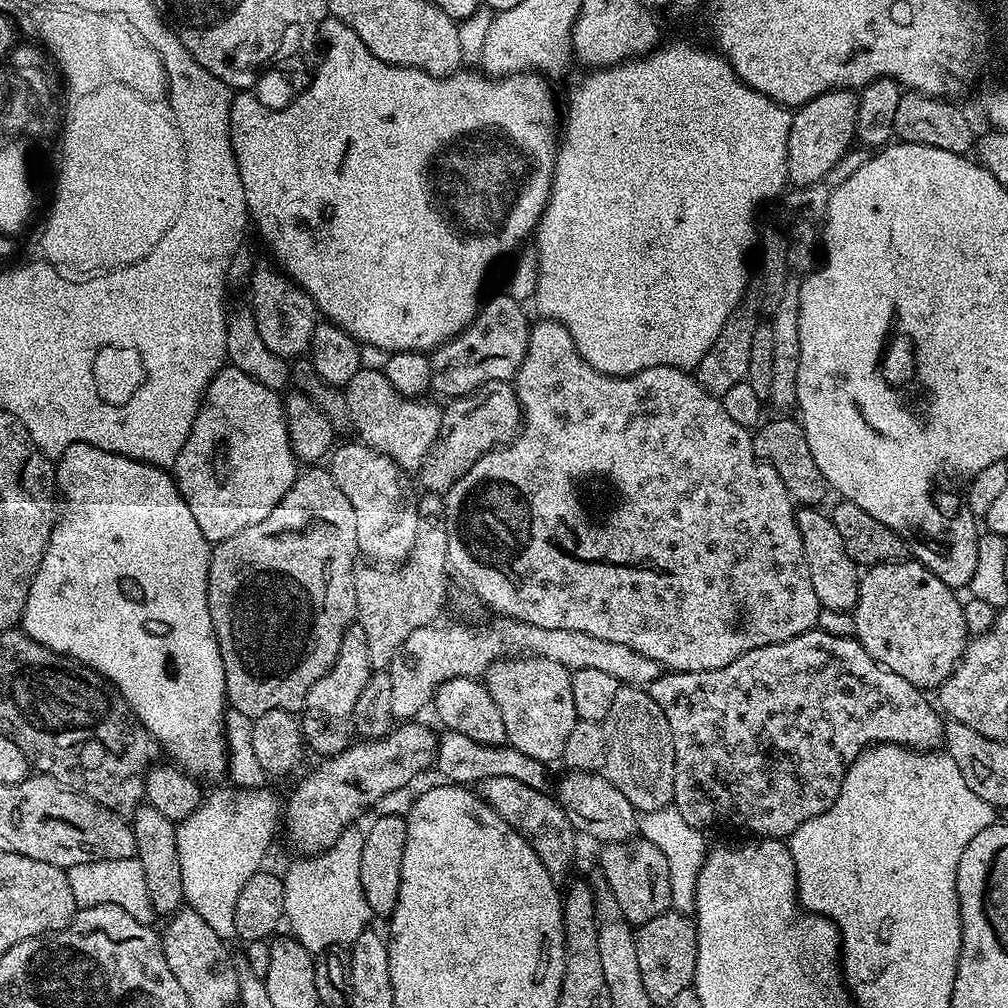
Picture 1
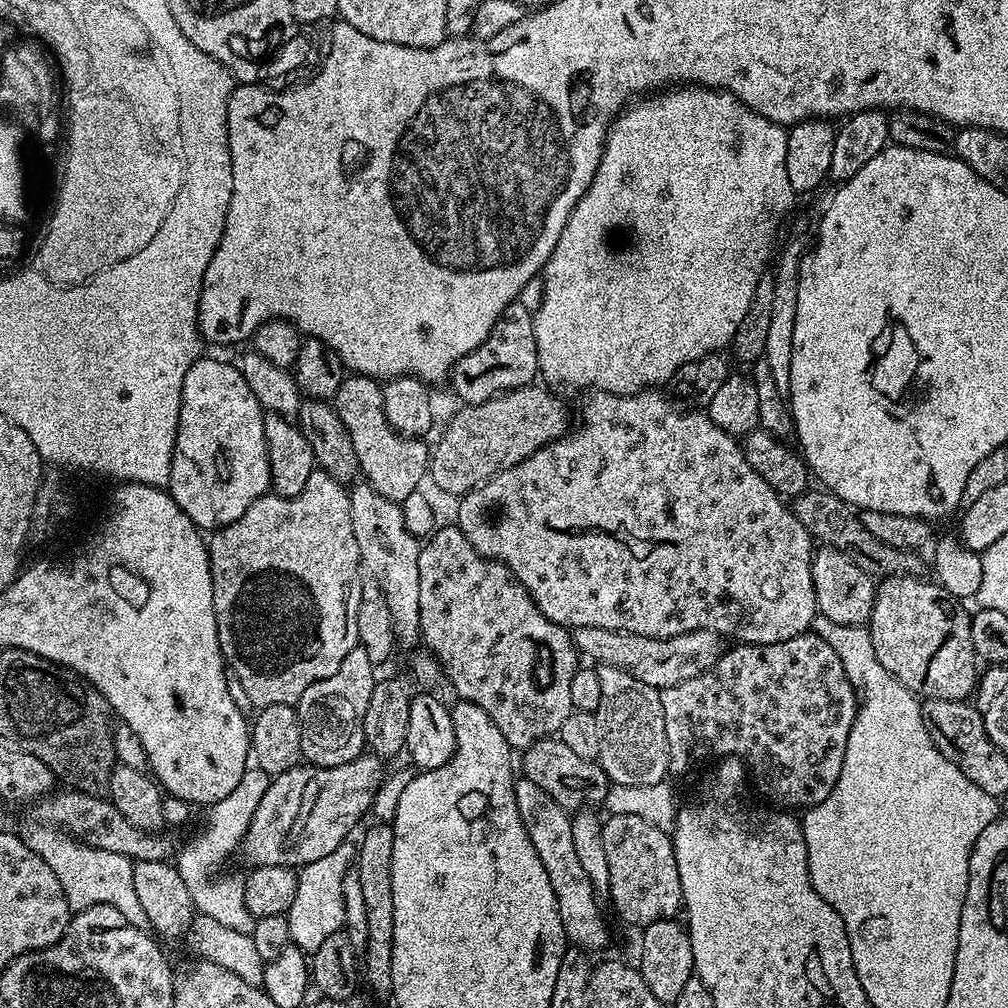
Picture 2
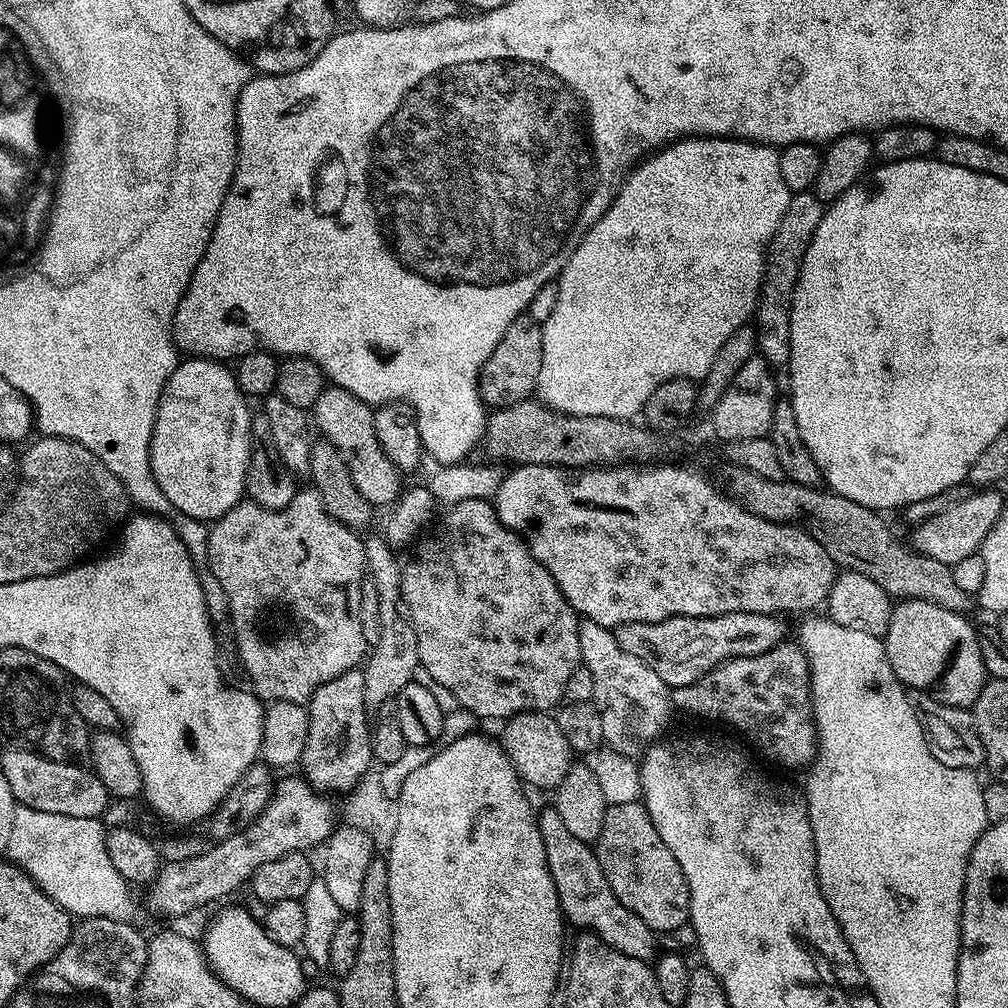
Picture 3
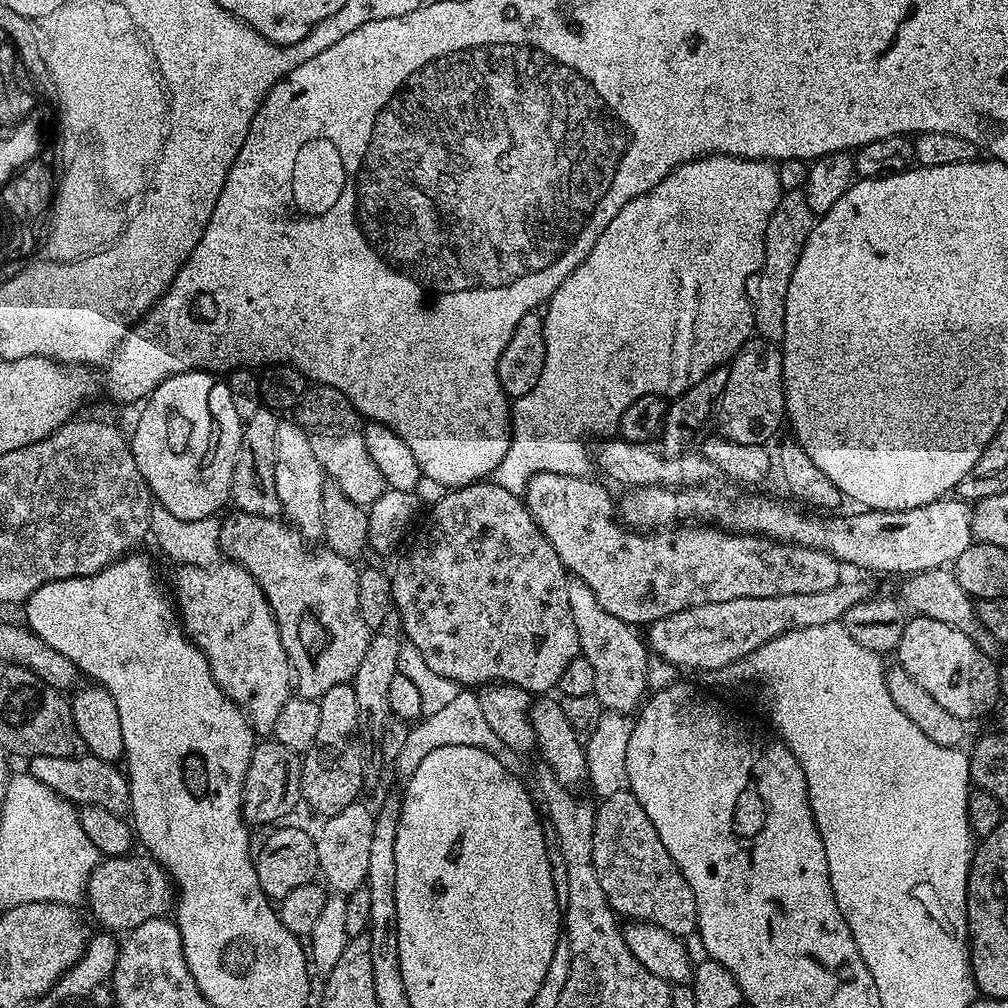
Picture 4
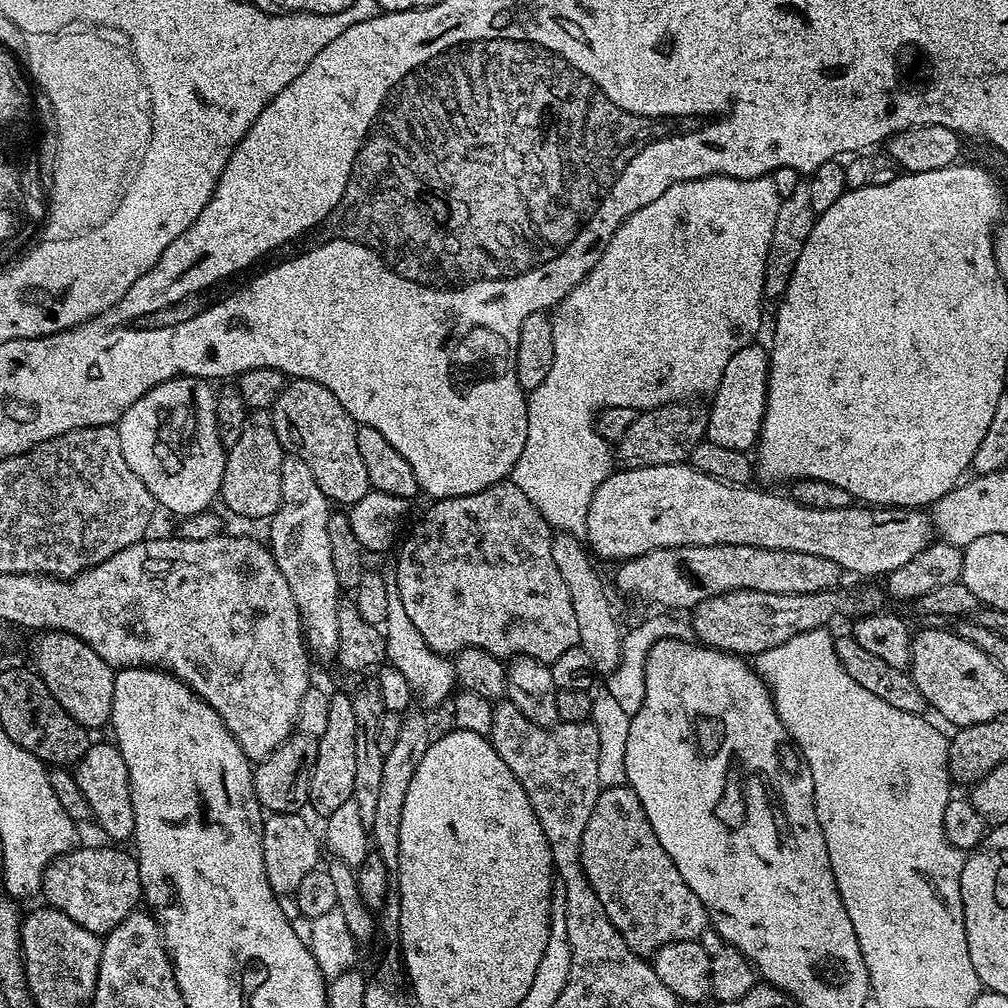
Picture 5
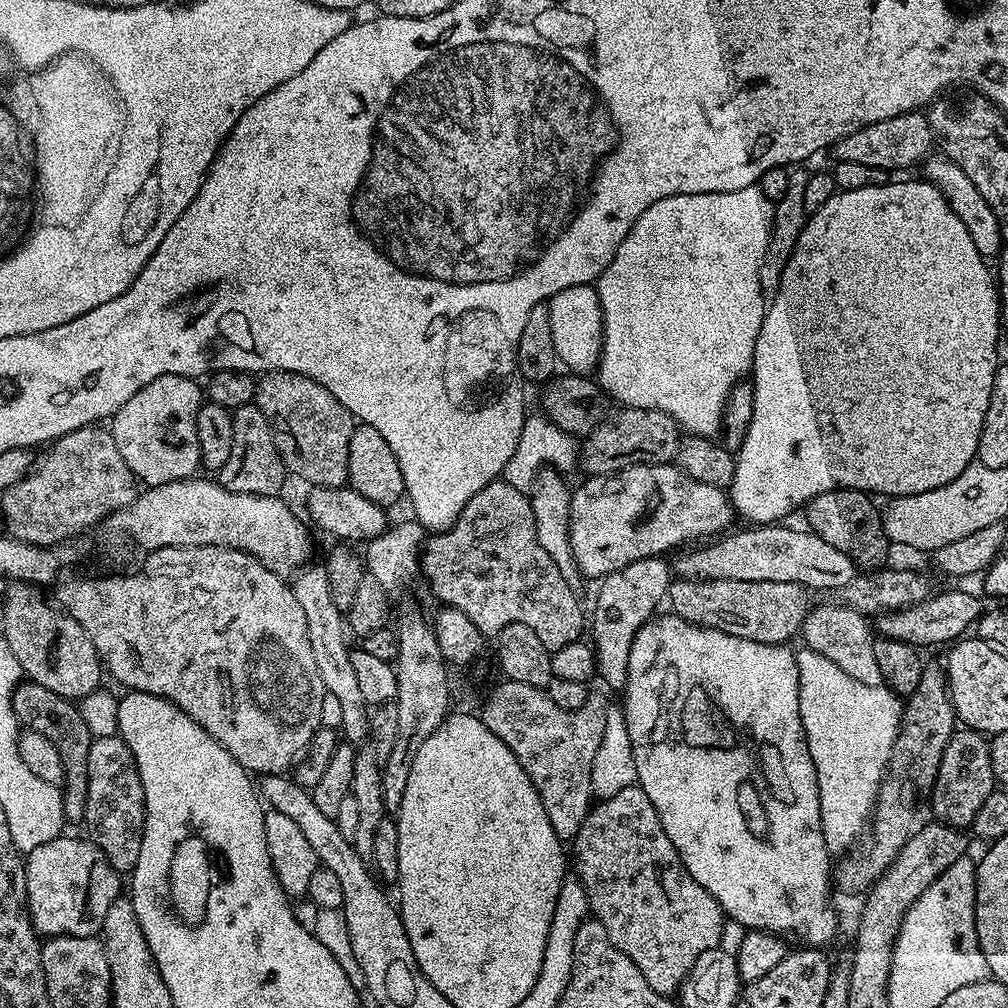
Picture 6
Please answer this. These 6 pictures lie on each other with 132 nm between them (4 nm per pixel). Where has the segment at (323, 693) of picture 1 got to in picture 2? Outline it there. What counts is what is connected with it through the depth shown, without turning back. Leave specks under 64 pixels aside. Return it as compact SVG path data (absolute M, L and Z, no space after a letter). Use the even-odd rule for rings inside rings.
M356 647L346 654L342 666L338 666L335 674L330 678L322 678L322 682L314 682L314 686L306 686L302 690L302 698L294 705L300 729L302 730L301 757L307 763L316 765L317 768L329 768L330 766L342 766L349 764L354 758L358 758L365 751L364 719L366 718L366 706L370 706L370 694L374 694L374 686L378 679L377 665L370 662L366 650Z

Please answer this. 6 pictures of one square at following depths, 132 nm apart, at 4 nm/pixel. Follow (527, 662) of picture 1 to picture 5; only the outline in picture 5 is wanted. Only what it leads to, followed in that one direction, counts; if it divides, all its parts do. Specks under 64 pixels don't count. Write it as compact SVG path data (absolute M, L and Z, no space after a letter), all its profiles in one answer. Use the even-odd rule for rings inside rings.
M511 479L500 480L478 494L429 505L412 533L403 537L404 545L403 540L399 545L394 581L410 621L433 651L448 658L467 648L481 648L491 656L523 654L551 665L566 650L579 645L574 602L570 602L570 590L566 590L566 582L554 566L554 529Z

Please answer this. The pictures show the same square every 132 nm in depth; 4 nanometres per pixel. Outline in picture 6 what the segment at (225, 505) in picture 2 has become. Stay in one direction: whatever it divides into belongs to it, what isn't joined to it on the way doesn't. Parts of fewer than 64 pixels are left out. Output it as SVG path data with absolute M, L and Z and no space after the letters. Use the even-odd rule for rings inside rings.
M190 376L154 378L154 382L142 386L142 390L111 417L114 446L118 446L118 454L122 454L126 466L130 466L141 485L169 484L197 475L196 468L201 467L196 431L202 388L196 384L199 383Z

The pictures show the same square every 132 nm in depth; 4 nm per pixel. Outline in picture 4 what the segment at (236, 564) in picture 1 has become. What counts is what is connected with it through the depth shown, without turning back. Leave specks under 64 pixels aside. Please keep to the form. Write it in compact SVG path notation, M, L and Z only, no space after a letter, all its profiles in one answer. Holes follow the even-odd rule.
M232 510L228 517L223 517L220 520L220 547L223 555L231 563L240 564L252 575L254 582L258 582L258 586L276 619L278 634L282 638L282 646L286 650L288 661L292 664L295 691L308 700L319 700L326 694L326 690L330 690L330 686L349 683L352 677L356 675L358 666L362 663L362 657L366 655L366 646L371 642L374 635L373 629L368 628L366 622L362 622L362 613L358 610L358 578L360 573L357 565L353 561L334 554L327 546L313 546L283 519L262 518L258 514L246 514L239 510Z

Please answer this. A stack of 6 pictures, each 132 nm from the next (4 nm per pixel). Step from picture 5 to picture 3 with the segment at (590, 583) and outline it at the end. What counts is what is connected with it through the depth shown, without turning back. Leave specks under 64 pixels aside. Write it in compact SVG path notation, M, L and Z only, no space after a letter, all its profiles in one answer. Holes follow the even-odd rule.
M580 620L578 630L580 663L594 677L594 694L591 703L596 705L602 718L604 744L626 757L640 758L649 747L661 739L660 731L668 724L670 713L670 689L642 658L626 654L618 646L618 638L611 628L595 624L592 620Z

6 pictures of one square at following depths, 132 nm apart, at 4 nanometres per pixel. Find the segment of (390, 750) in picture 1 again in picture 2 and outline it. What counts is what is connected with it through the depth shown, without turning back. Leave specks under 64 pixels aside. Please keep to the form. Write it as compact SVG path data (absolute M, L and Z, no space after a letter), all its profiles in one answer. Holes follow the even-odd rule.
M362 754L358 758L354 758L349 764L342 766L330 766L329 768L317 768L316 765L307 762L301 762L296 767L286 770L282 774L271 777L269 789L266 794L262 794L262 802L258 802L258 810L254 810L254 818L248 827L248 833L244 835L244 841L240 844L239 855L244 855L244 860L248 866L252 868L261 868L262 866L286 866L287 868L301 869L305 864L310 862L318 862L318 858L326 858L326 854L331 854L333 850L338 850L338 846L342 846L349 839L348 835L356 828L356 823L363 818L364 815L373 811L376 803L376 795L379 786L386 777L386 764L378 756L371 754Z

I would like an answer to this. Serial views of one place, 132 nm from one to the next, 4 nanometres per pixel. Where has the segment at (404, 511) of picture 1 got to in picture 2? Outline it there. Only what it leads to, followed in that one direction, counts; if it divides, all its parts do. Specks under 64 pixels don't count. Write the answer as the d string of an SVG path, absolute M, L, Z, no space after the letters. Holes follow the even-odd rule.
M367 482L357 483L351 489L350 518L354 522L354 542L358 542L360 567L375 580L386 598L397 645L401 649L419 645L418 554L421 541L410 534L410 530L406 530L406 518L402 518L400 504L390 498L382 498L382 494L378 494L378 490L374 490Z

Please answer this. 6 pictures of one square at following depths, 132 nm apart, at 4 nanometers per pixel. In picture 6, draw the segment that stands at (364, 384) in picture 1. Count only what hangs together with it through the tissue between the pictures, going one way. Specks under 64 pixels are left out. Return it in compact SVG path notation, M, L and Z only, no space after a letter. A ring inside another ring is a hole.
M273 370L259 377L254 402L272 423L278 454L291 475L293 472L312 488L342 488L348 484L354 417L326 386L302 374Z

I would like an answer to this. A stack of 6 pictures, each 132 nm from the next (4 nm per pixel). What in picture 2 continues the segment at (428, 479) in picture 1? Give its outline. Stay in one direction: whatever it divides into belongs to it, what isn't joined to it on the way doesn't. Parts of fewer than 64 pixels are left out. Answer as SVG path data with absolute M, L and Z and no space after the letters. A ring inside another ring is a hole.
M529 386L515 388L509 392L502 392L499 396L490 398L481 404L470 404L461 407L461 412L452 416L452 421L444 428L436 448L430 452L430 480L433 480L448 496L463 497L464 493L472 491L490 478L502 474L502 470L510 470L510 466L518 466L526 458L533 456L548 444L560 439L569 431L568 408L558 397L551 396L549 389Z

